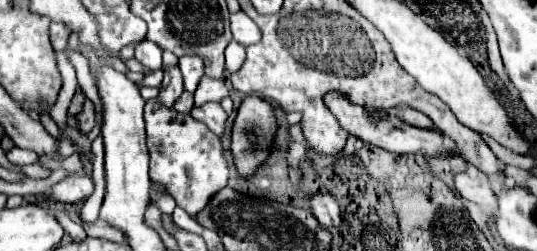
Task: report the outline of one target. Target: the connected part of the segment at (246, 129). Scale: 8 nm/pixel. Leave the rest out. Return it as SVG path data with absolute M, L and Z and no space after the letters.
M246 97L232 127L232 155L240 175L252 175L270 153L276 119L272 107L258 97Z

